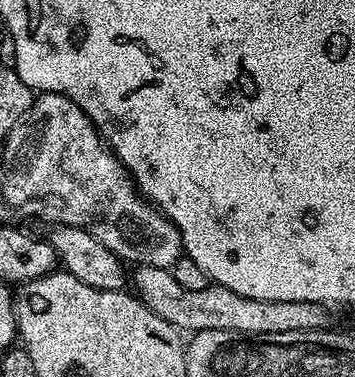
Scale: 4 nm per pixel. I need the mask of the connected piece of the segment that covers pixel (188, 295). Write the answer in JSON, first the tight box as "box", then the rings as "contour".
{"box":[132,265,327,334],"contour":[[[137,265],[132,272],[132,288],[139,300],[164,318],[173,328],[186,334],[204,330],[228,330],[244,334],[288,334],[289,332],[308,332],[327,327],[327,309],[312,302],[268,302],[256,298],[244,298],[218,284],[211,284],[204,290],[184,290],[176,282],[169,268]]]}

